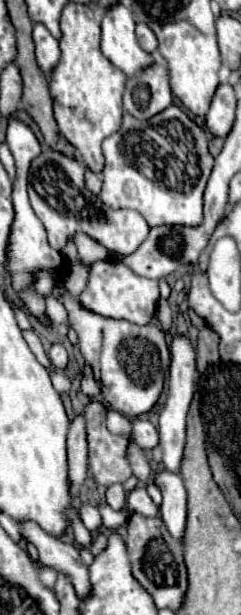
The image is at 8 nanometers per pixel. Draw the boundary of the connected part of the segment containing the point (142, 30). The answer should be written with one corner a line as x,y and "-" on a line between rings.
138,23
136,25
136,37
138,37
138,43
140,43
140,47
144,51
148,51
148,53
154,53
156,51
158,39
156,39
154,31
146,23

